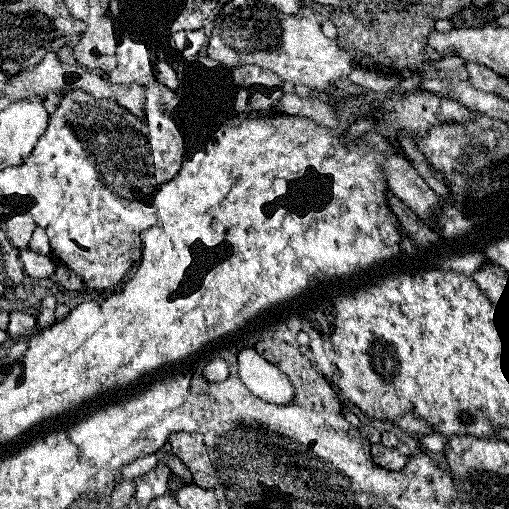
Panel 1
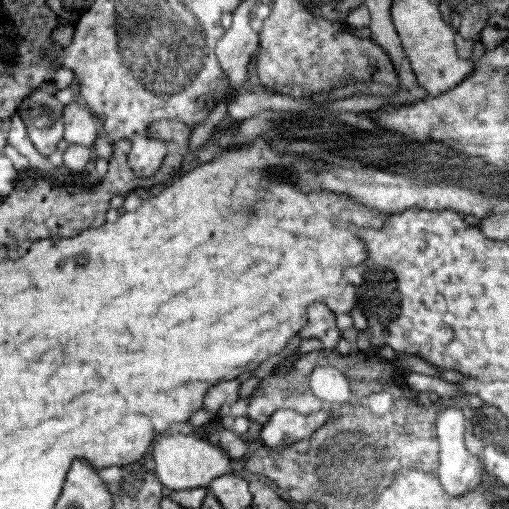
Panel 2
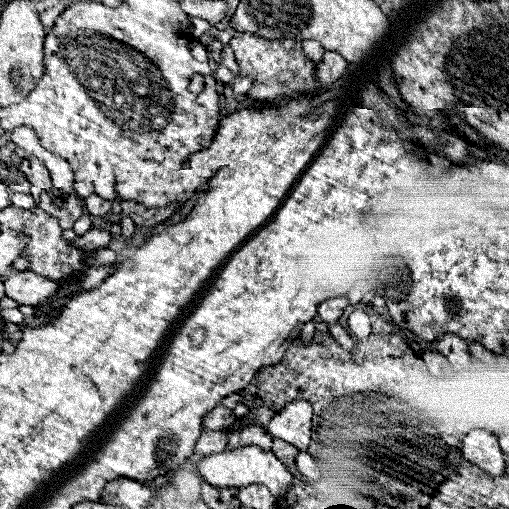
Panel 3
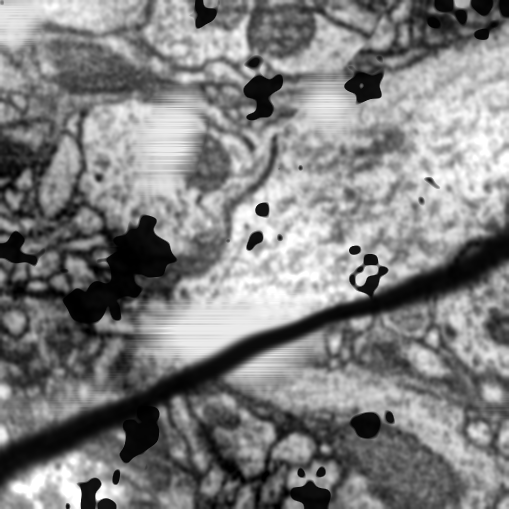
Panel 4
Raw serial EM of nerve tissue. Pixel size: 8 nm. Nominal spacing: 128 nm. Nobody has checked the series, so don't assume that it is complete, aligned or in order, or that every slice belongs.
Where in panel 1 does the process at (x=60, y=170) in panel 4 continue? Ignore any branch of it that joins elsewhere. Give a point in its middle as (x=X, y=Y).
(x=15, y=131)

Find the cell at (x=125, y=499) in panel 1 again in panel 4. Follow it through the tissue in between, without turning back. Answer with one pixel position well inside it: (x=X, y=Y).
(x=210, y=486)

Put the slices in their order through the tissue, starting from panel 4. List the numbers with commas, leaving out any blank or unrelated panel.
4, 1, 3, 2

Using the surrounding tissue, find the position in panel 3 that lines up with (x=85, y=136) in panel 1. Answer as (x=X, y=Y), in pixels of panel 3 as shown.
(x=92, y=72)

